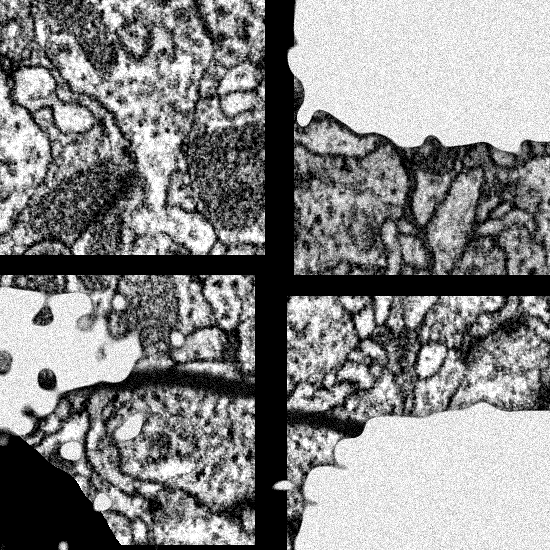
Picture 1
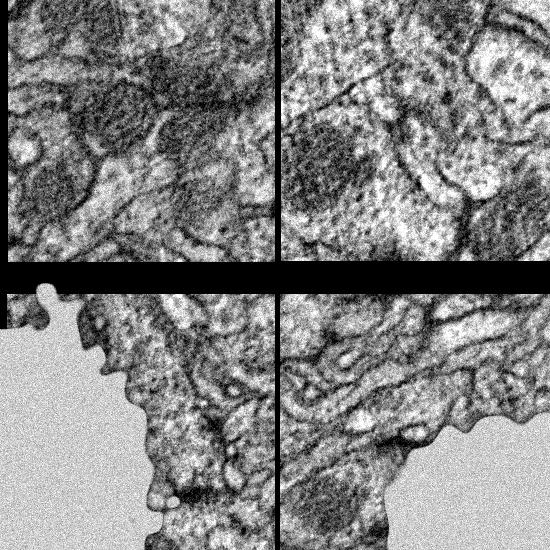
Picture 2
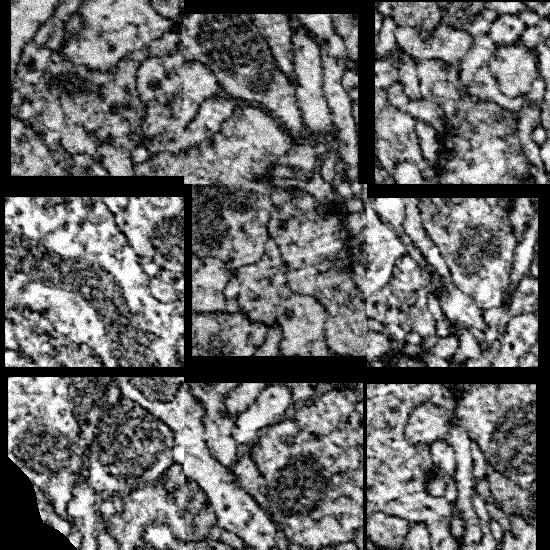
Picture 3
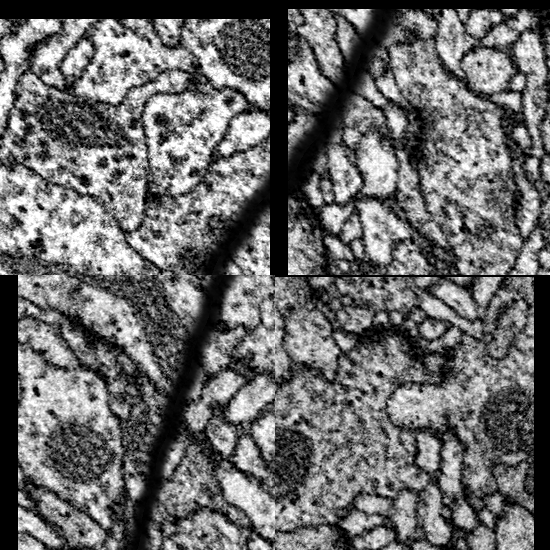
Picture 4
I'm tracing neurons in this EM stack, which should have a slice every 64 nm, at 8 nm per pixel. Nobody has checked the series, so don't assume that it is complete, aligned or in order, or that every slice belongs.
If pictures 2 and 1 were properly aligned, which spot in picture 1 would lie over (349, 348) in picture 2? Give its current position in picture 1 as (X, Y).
(375, 306)

